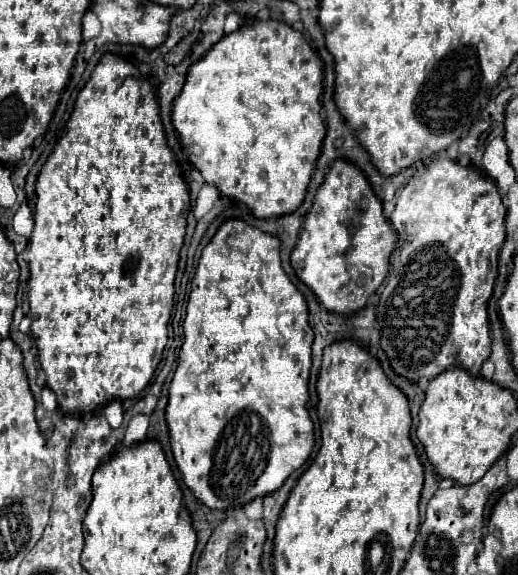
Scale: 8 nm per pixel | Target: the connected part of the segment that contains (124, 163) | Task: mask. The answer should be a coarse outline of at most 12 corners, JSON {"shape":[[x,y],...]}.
{"shape":[[102,56],[38,174],[28,318],[60,412],[138,396],[188,186]]}

